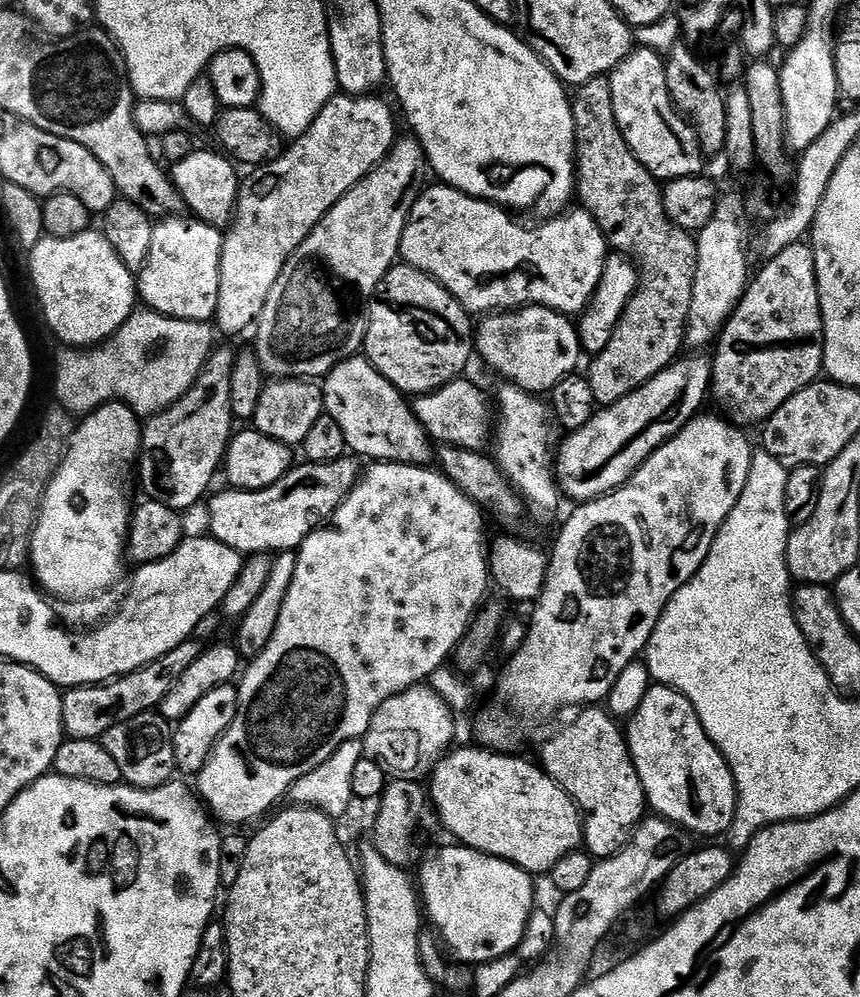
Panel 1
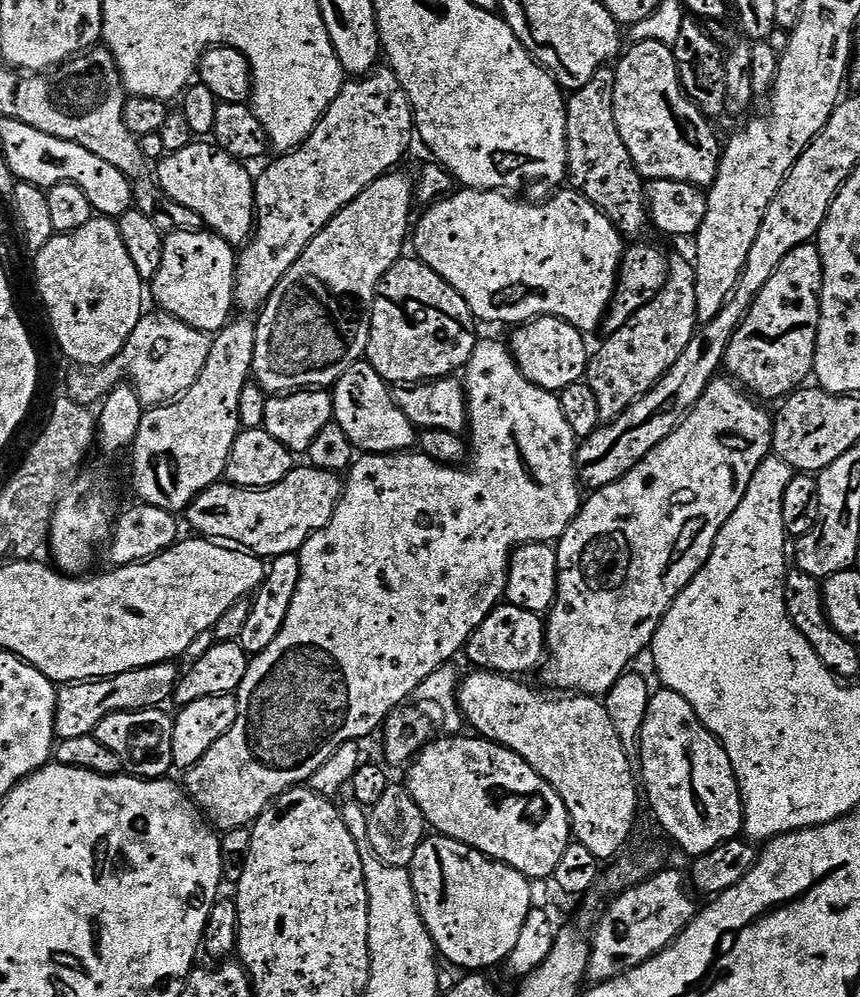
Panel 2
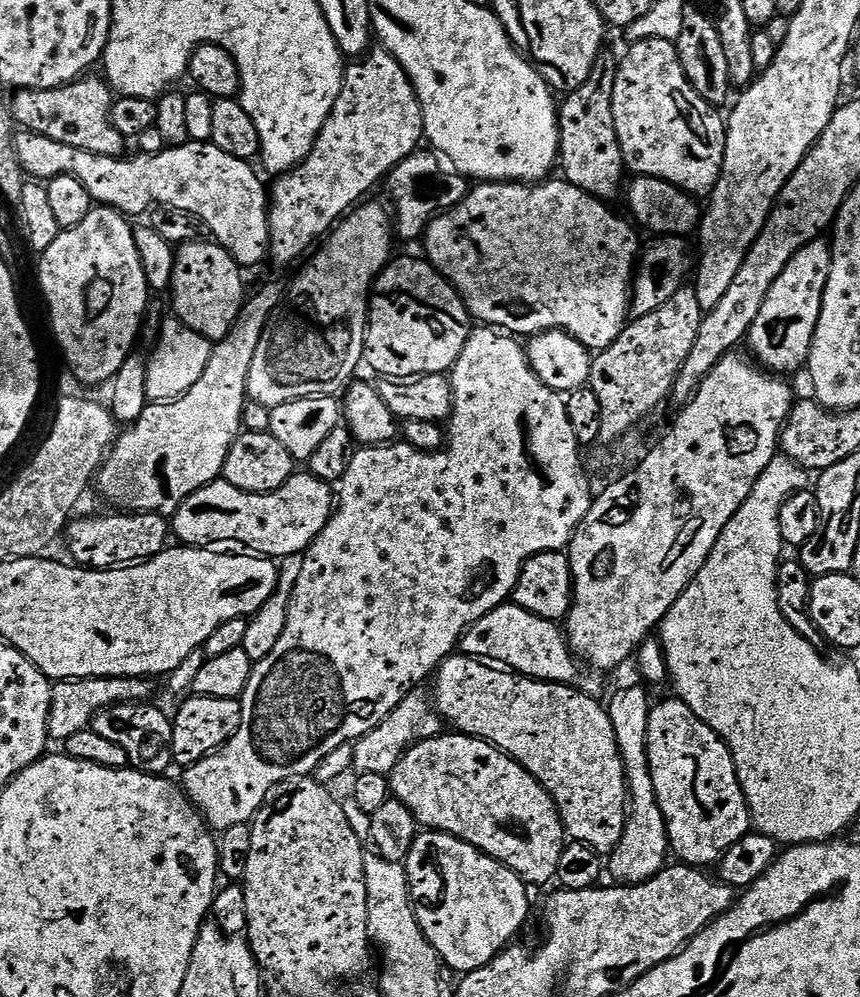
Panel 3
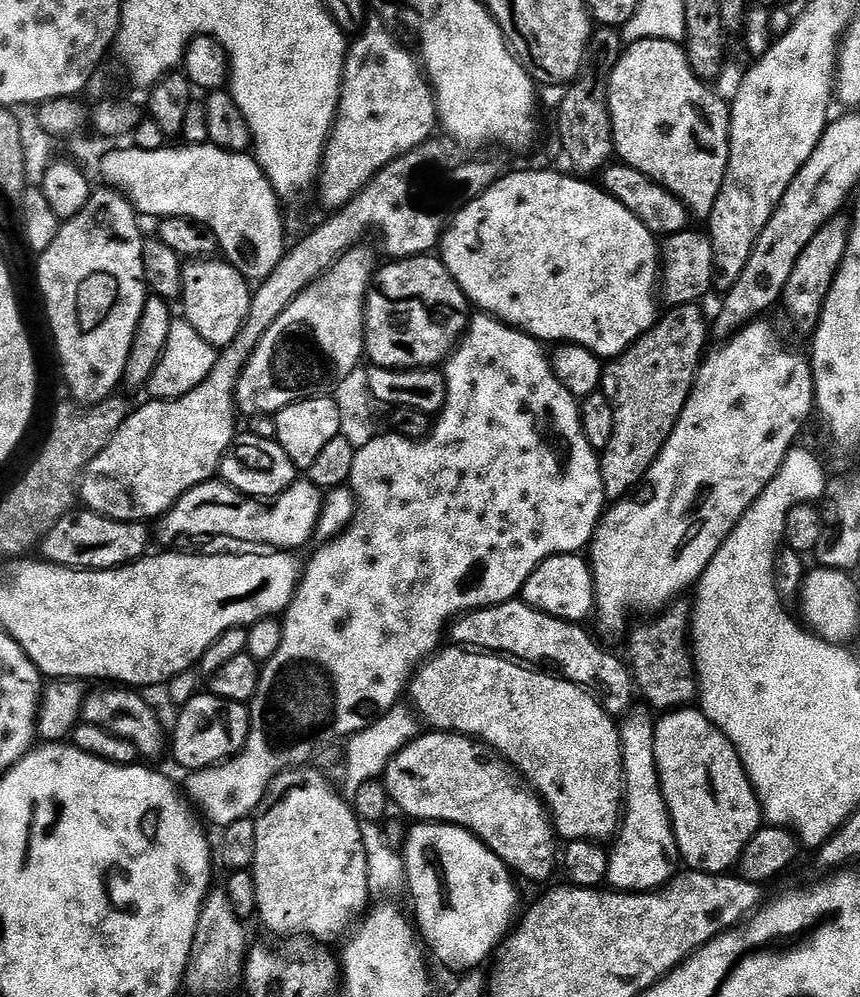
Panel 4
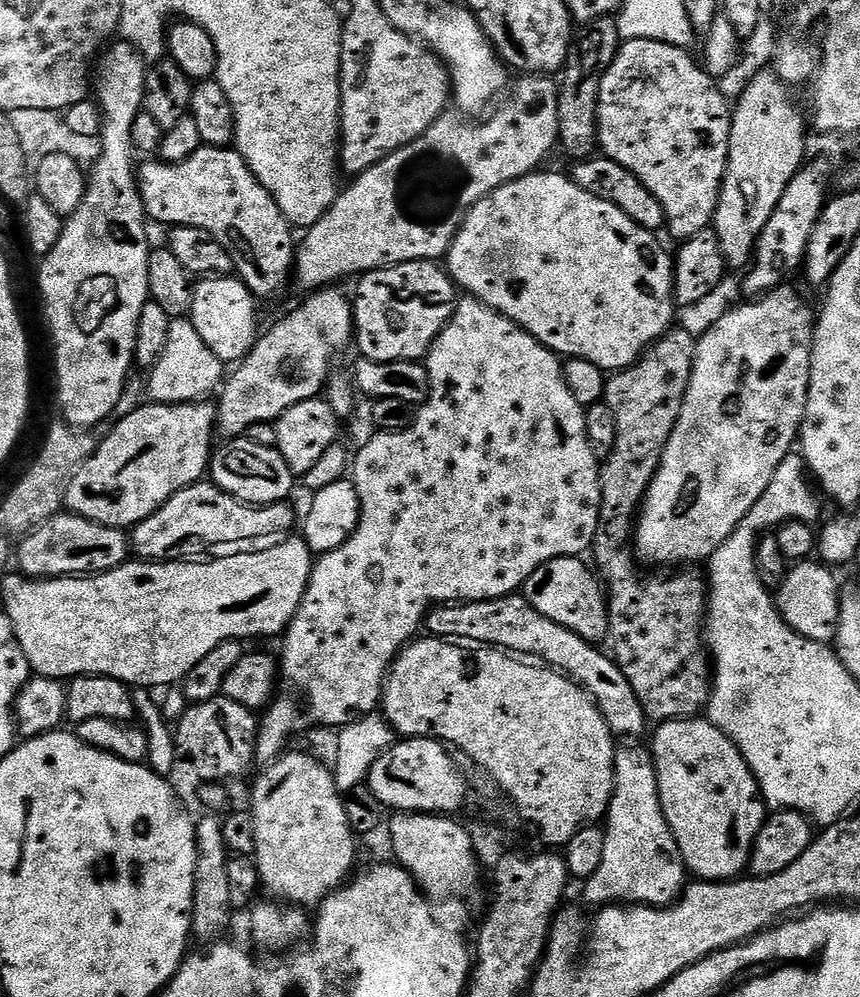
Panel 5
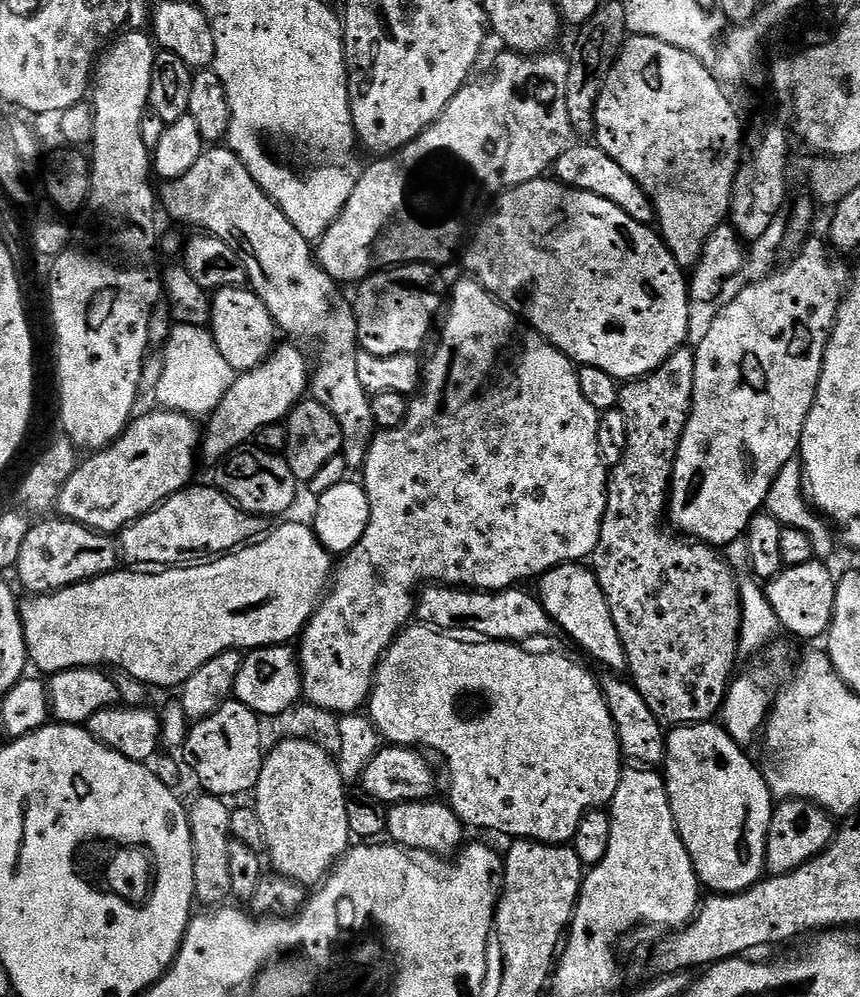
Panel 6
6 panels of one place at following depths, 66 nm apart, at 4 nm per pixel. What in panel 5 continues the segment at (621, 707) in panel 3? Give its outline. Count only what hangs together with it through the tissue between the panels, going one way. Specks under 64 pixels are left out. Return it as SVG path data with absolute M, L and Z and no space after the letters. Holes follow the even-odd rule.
M639 743L625 744L616 750L616 789L606 817L602 866L583 885L584 896L595 906L675 904L686 887L686 869L662 810L652 754L647 747L639 748Z

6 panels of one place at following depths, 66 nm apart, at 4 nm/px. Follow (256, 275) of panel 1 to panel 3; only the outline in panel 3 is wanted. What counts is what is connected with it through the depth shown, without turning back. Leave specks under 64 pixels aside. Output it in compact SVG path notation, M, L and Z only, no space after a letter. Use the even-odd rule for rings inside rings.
M376 46L349 63L344 69L338 102L334 102L334 110L330 110L310 154L291 172L277 175L273 179L276 181L270 184L268 251L271 263L292 264L308 247L311 249L317 241L327 237L337 221L361 203L367 197L364 195L379 180L381 183L401 160L417 151L423 140L422 106L406 70L402 70L399 62L383 46Z

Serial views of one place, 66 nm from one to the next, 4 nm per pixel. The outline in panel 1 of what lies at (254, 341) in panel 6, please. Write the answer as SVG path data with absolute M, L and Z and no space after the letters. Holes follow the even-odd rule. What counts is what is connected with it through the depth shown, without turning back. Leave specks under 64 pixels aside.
M169 218L153 227L150 238L150 254L146 266L138 273L138 296L149 309L163 316L189 320L199 324L211 321L216 315L218 290L220 289L220 267L224 232L215 224L206 224L195 218Z

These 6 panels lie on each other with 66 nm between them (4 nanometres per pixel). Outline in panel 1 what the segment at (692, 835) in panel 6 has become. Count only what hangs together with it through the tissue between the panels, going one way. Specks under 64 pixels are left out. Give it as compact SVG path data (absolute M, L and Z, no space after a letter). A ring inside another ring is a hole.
M653 683L646 698L642 698L642 706L638 706L627 724L628 753L632 756L638 778L644 787L647 807L651 811L653 808L657 817L670 821L685 833L723 837L736 817L736 783L726 758L722 758L714 742L710 742L694 706L690 706L688 699L678 690Z

